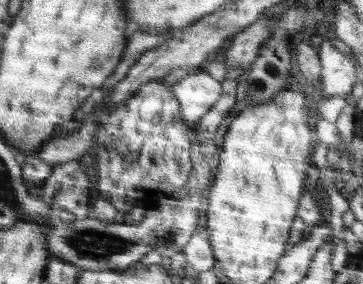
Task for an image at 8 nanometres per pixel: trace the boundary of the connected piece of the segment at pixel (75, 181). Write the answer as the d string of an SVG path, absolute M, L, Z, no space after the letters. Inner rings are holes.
M78 160L58 163L43 185L43 201L74 213L75 219L88 218L95 191L92 178L83 172Z

